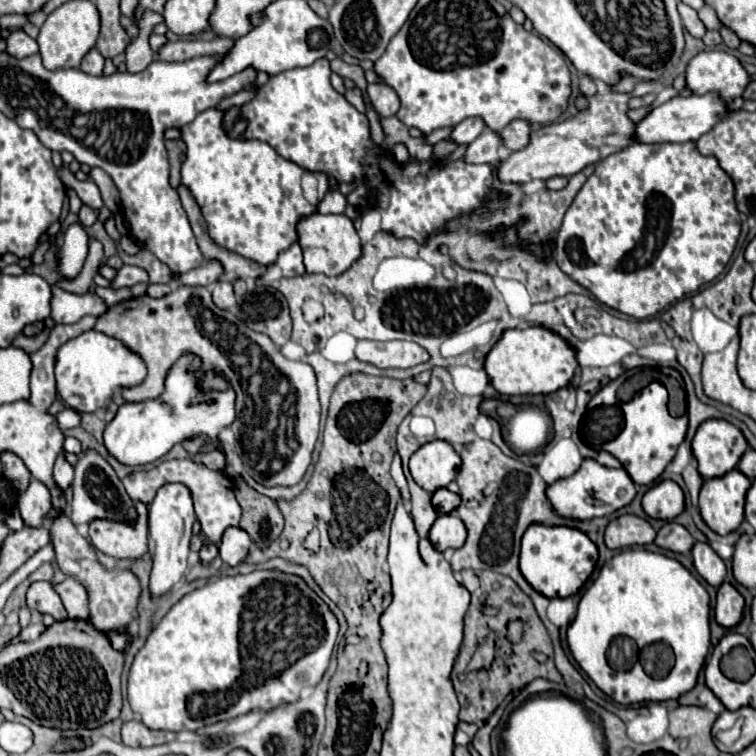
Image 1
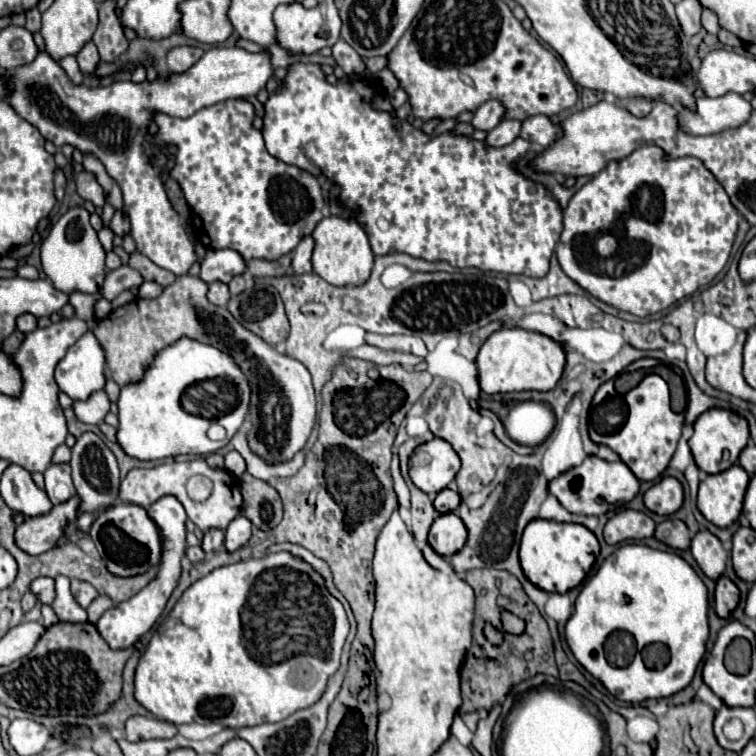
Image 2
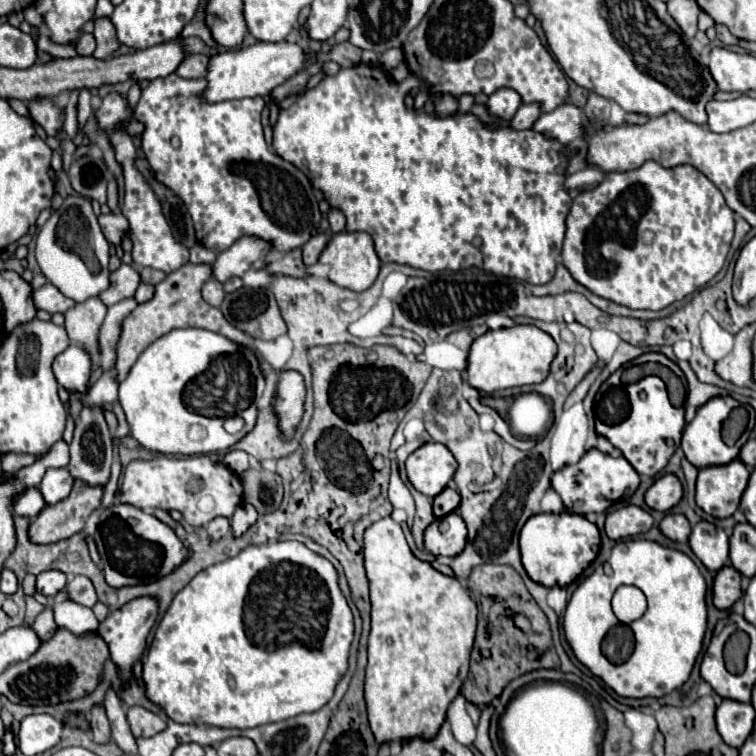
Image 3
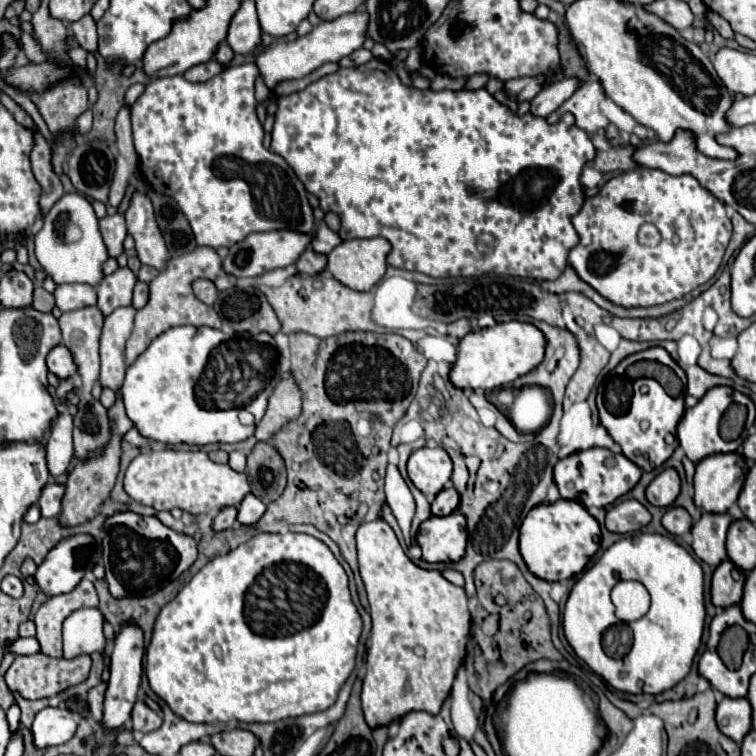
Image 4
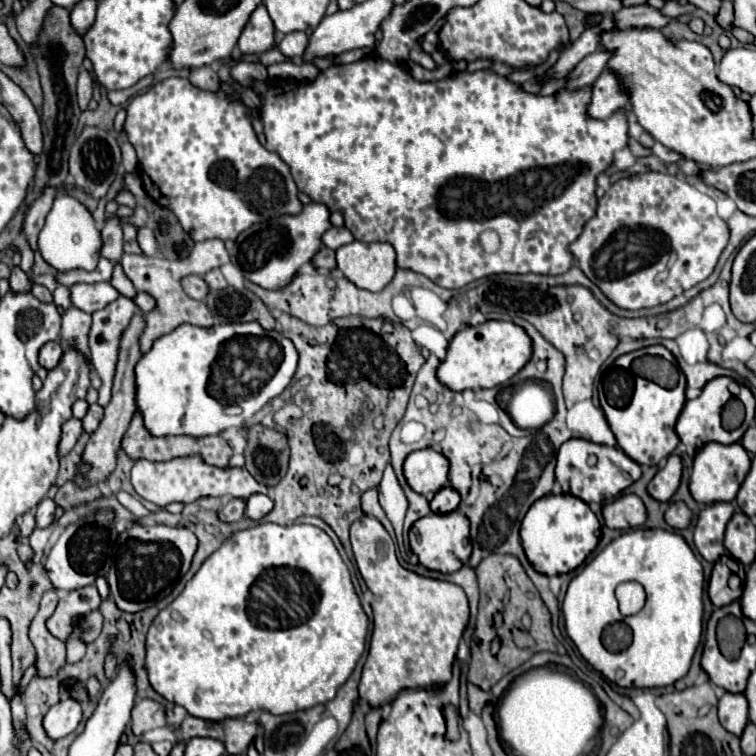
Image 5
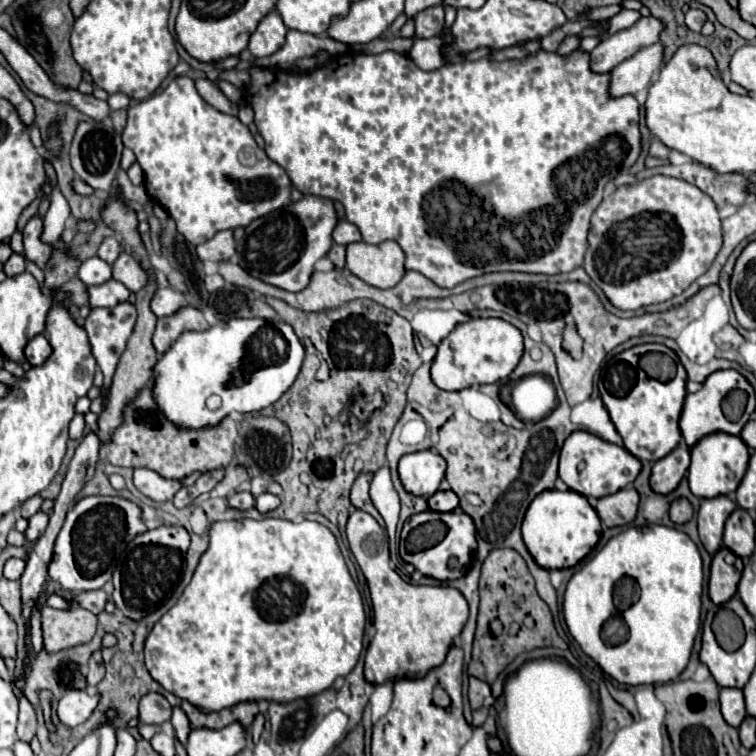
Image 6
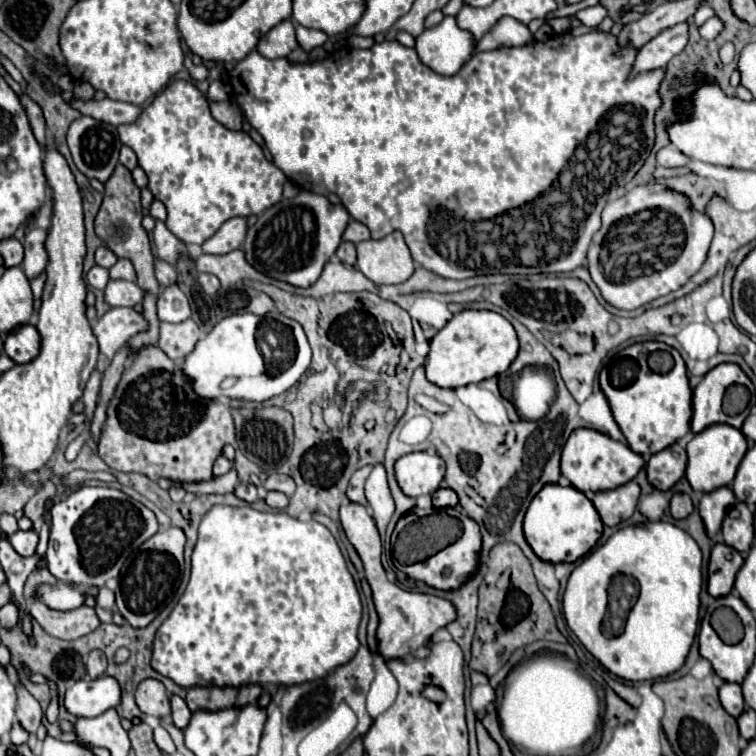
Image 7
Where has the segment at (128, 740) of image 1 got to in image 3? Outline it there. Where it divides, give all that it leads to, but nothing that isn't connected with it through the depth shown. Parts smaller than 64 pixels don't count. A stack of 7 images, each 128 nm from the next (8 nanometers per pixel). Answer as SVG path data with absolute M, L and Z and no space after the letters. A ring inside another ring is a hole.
M132 706L128 710L128 724L130 724L130 730L132 730L134 738L154 736L154 734L158 734L166 728L166 718L162 718L158 714L152 714L146 708Z

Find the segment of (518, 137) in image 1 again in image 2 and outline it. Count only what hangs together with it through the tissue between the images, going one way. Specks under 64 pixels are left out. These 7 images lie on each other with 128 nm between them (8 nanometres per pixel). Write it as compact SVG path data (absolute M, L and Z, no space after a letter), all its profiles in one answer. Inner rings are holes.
M532 116L528 120L522 122L522 130L520 130L520 138L532 142L532 144L540 144L540 146L548 146L552 144L552 140L560 134L560 126L552 124L550 118L546 116Z

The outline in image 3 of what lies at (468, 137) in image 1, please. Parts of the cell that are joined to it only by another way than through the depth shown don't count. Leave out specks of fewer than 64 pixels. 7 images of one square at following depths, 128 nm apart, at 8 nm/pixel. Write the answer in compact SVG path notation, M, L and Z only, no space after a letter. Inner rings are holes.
M500 88L494 94L490 94L486 108L488 108L490 116L498 116L500 120L508 122L516 114L520 104L522 102L520 102L520 96L516 92L512 92L510 88Z

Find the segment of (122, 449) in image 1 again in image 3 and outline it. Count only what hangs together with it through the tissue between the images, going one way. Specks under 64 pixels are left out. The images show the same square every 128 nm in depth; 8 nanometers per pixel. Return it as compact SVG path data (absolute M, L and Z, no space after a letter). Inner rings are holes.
M202 328L172 330L152 342L132 366L128 378L120 382L120 406L130 426L130 436L146 450L156 454L212 454L228 450L244 434L248 434L256 422L256 402L262 396L264 382L258 372L258 360L248 348L232 344L228 338ZM226 418L242 418L244 428L238 434L228 434L222 424Z

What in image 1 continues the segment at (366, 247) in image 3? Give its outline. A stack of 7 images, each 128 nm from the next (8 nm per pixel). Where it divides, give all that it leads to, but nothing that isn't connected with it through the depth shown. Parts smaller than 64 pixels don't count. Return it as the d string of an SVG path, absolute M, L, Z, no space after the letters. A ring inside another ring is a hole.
M314 212L304 216L296 224L298 244L304 252L306 272L320 272L326 276L338 276L350 268L352 260L360 256L360 236L352 226L352 220L346 214L320 214Z

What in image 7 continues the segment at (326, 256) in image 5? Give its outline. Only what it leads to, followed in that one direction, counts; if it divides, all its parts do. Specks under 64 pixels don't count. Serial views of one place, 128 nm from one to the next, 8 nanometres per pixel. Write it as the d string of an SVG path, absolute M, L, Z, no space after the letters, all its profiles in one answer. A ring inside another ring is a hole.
M342 242L342 244L338 246L338 250L336 250L336 256L338 256L344 264L352 266L352 264L356 262L356 248L354 248L354 244L352 244L352 242Z

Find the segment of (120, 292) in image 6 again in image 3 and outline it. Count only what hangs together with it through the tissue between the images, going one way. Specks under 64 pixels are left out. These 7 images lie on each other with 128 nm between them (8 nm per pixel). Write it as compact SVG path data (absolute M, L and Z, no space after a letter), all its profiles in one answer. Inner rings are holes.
M46 282L42 288L32 290L32 300L38 310L46 310L50 314L56 314L56 312L64 314L68 308L76 304L74 300L68 300L64 294L60 294L60 290L50 282Z

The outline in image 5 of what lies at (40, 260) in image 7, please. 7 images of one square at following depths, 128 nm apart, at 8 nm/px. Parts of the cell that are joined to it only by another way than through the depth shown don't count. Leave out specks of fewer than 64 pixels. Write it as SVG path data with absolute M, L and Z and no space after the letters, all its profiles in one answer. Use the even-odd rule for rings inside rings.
M56 186L44 188L44 190L42 190L42 196L36 198L36 202L30 206L30 210L28 210L26 218L24 218L24 236L28 238L32 250L38 248L38 246L36 246L36 236L38 236L38 232L42 230L44 218L46 218L46 214L50 212L52 202L54 202L56 196L58 196L58 188L56 188Z

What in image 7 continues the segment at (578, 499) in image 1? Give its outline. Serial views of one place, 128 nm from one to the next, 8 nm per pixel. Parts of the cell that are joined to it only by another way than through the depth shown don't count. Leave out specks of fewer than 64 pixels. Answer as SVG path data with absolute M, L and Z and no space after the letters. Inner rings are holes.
M588 428L574 430L562 450L562 474L572 482L574 488L586 494L614 490L634 480L642 466L644 466L642 456L632 452L626 444L616 442L610 436L604 436L602 432L588 430Z

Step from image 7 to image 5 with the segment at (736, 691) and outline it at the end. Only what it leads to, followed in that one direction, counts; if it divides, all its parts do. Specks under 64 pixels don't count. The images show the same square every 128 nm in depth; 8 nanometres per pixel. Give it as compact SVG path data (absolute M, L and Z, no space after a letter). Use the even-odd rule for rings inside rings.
M724 692L718 704L718 718L728 732L740 736L748 724L748 702L744 694Z

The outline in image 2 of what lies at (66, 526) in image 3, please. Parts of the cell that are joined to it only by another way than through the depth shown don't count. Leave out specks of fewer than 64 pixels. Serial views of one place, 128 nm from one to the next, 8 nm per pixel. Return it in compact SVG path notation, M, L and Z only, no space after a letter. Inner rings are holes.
M76 496L64 504L54 506L52 512L48 512L44 516L26 518L16 528L16 534L14 534L16 546L30 556L38 556L38 554L54 548L58 538L64 534L64 526L68 522L68 518L76 520Z

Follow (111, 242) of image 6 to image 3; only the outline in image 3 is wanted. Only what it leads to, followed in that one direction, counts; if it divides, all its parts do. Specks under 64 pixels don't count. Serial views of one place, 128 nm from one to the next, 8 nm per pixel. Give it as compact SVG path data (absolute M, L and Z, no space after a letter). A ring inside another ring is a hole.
M100 214L98 222L102 228L102 234L112 244L120 244L129 230L128 220L122 214Z

